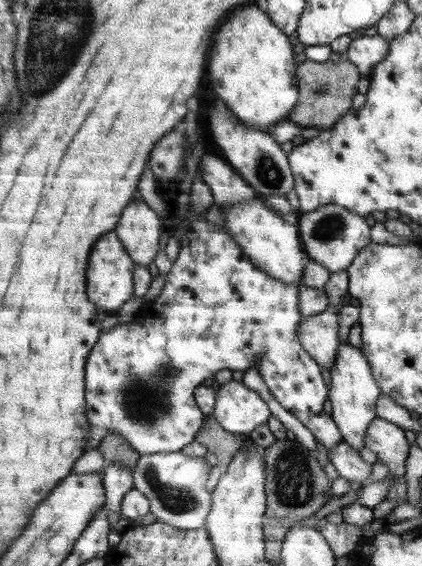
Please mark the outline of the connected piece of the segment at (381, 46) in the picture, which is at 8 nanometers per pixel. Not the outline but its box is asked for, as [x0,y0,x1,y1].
[345,34,388,81]

